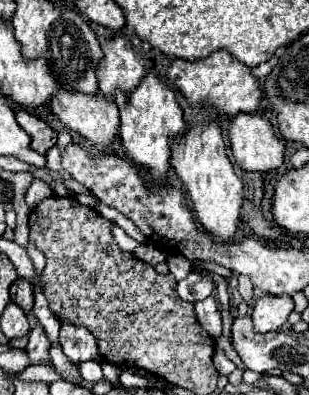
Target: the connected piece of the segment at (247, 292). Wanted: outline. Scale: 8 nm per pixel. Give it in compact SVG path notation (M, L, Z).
M238 276L238 292L242 294L242 298L244 298L246 302L252 300L252 290L254 290L254 286L252 286L250 278L248 278L248 276Z

